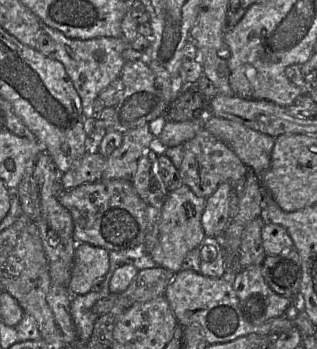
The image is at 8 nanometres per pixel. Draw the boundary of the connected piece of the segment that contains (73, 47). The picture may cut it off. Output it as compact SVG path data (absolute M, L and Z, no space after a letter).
M43 23L42 28L55 42L56 50L51 55L51 58L60 61L64 65L66 72L81 98L83 114L85 118L87 118L86 127L88 137L86 140L86 149L87 152L96 154L98 153L104 135L108 131L106 129L96 129L93 127L93 103L102 90L121 76L122 69L126 63L123 57L123 51L129 44L123 37L97 37L83 40L67 37L61 31Z

